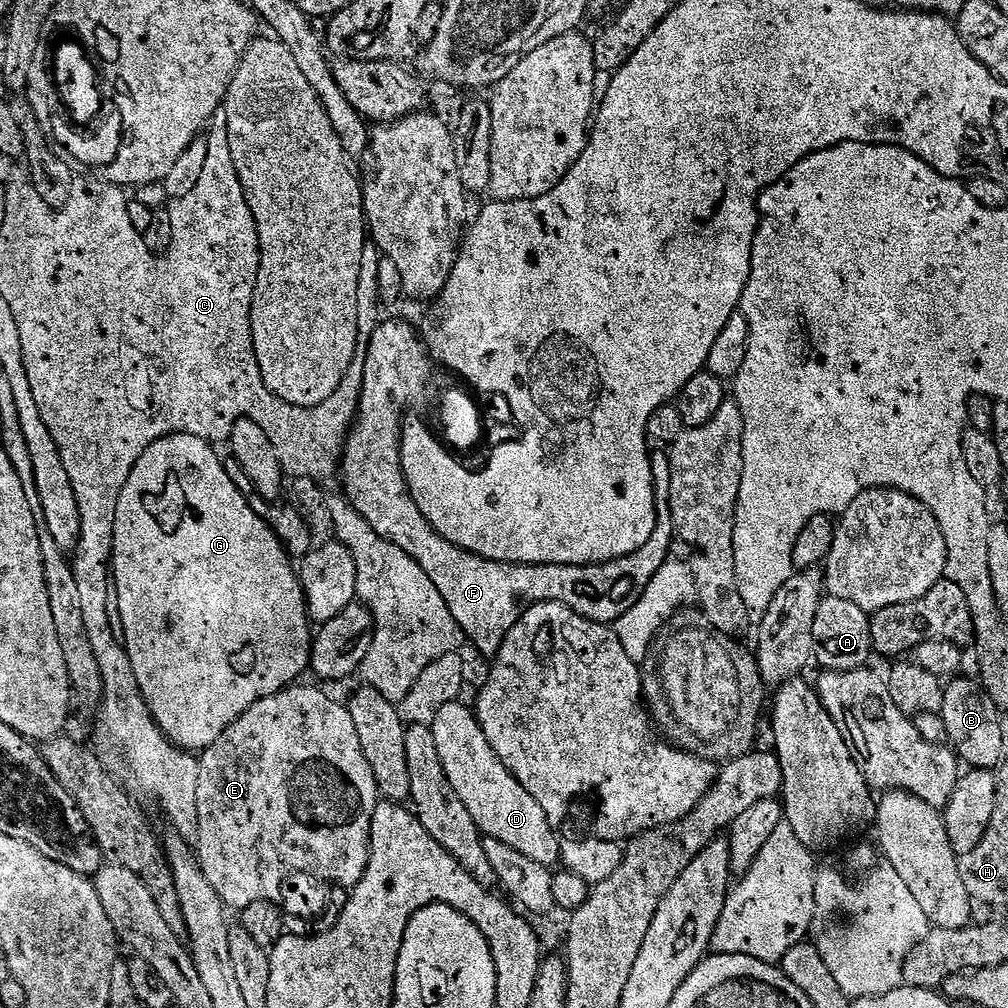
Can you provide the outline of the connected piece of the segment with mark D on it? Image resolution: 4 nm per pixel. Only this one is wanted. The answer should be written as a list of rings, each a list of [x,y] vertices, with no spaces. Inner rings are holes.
[[[444,702],[439,705],[436,717],[430,720],[434,734],[434,742],[438,745],[438,758],[442,762],[442,770],[453,778],[459,776],[492,776],[492,840],[506,842],[506,846],[514,846],[514,850],[526,854],[526,858],[534,858],[534,862],[556,866],[560,864],[562,836],[557,825],[538,806],[534,794],[510,774],[510,770],[497,761],[494,746],[490,746],[490,738],[482,730],[480,720],[471,707],[461,702]]]

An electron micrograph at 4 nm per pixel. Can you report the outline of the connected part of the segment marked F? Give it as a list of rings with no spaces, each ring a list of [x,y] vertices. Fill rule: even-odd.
[[[454,542],[444,544],[444,593],[446,606],[450,608],[454,619],[458,622],[470,641],[470,644],[481,652],[484,658],[492,658],[492,648],[500,648],[502,642],[508,637],[508,632],[524,616],[527,608],[535,604],[545,604],[553,600],[559,604],[565,604],[567,608],[573,608],[579,616],[588,612],[588,570],[586,566],[574,566],[573,564],[503,564],[482,558],[473,552],[462,550],[454,546]]]

